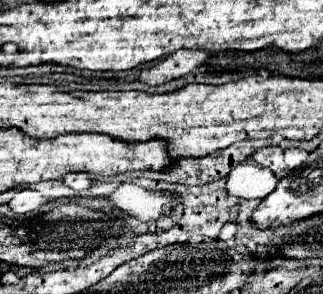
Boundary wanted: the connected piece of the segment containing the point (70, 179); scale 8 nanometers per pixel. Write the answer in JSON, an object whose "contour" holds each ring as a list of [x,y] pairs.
{"contour":[[[65,174],[63,182],[73,190],[85,190],[91,184],[91,178],[87,174]]]}

